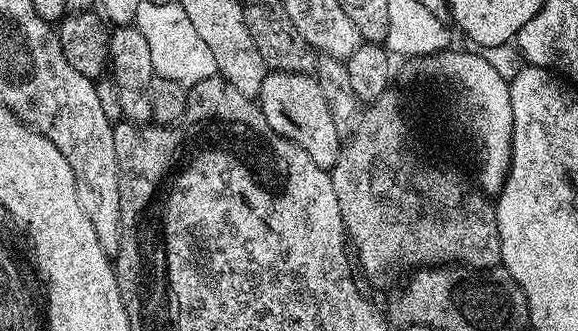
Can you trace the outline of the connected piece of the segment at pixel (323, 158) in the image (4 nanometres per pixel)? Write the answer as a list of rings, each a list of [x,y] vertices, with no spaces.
[[[278,70],[266,73],[261,85],[259,105],[273,131],[303,148],[303,152],[307,152],[307,156],[311,156],[319,168],[332,171],[343,145],[343,135],[335,128],[335,120],[331,120],[331,108],[327,108],[327,100],[313,74]]]

